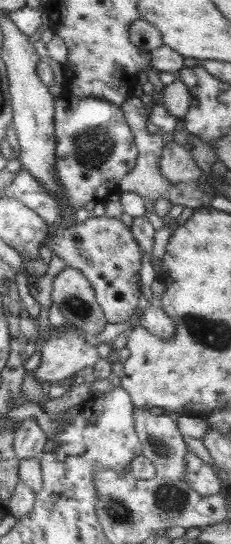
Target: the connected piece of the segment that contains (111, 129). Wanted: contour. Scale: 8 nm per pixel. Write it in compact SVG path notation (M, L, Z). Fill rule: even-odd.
M65 92L60 95L57 99L57 112L59 114L58 118L58 148L57 148L57 156L58 156L58 175L62 177L62 187L66 189L66 195L68 195L68 199L70 199L68 206L73 208L74 212L80 211L81 209L85 209L85 205L88 205L90 201L107 201L107 198L110 197L113 193L121 194L124 193L121 188L122 180L136 169L138 165L139 158L141 157L141 151L137 145L137 136L134 134L133 127L130 125L128 119L125 117L125 111L122 107L117 104L111 103L109 100L102 100L99 98L81 98L73 95L72 93Z

